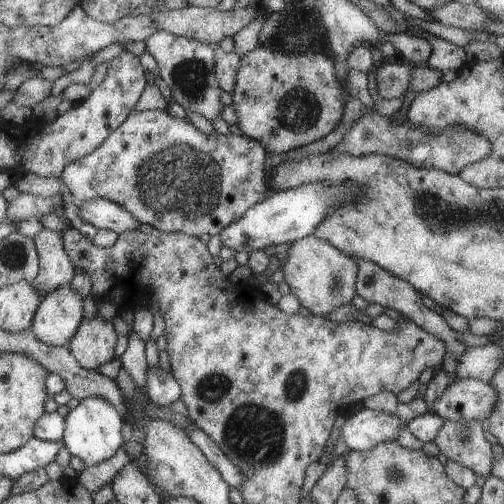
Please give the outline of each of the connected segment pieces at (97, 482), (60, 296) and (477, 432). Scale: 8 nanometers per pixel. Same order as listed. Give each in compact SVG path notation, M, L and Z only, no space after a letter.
M120 446L114 456L103 460L102 462L86 467L78 475L78 483L81 483L91 494L97 492L103 486L109 485L115 474L120 471L131 458L125 449Z
M70 283L62 285L50 291L45 297L41 298L37 312L33 318L30 328L33 335L44 344L51 347L61 347L68 345L69 340L77 333L78 327L84 319L83 306L84 297L75 289L70 287Z
M478 418L466 422L446 421L433 442L446 458L488 478L493 466L493 450L484 436L485 428L485 422Z

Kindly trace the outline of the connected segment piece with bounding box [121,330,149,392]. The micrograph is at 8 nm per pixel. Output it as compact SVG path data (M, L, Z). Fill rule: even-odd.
M136 331L129 332L129 345L121 356L121 364L130 373L133 383L145 392L147 370L149 365L146 362L145 342Z

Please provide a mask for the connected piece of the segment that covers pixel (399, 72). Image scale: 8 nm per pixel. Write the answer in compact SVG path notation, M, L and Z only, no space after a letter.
M381 63L376 74L378 92L387 99L404 95L408 91L413 68L412 64Z

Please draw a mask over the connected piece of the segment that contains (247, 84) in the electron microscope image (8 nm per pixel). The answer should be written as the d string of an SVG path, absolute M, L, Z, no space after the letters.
M258 44L243 56L239 64L234 96L231 105L237 116L237 126L248 138L257 140L271 157L319 141L330 134L341 122L345 111L345 88L341 85L331 58L308 50L293 52L280 47L264 47Z

